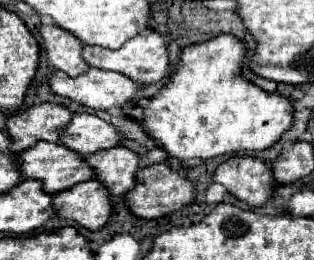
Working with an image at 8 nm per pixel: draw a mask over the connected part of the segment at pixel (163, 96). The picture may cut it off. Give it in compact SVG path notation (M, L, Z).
M216 36L190 44L162 86L144 108L142 128L178 160L214 158L240 150L266 150L290 128L290 102L246 82L240 74L246 48L234 36Z

